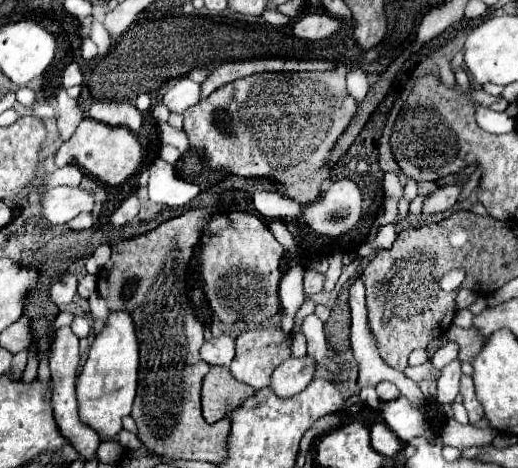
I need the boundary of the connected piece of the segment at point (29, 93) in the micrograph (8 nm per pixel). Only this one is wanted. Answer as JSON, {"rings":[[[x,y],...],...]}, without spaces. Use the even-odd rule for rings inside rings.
{"rings":[[[26,87],[16,91],[16,99],[18,99],[18,103],[24,105],[26,109],[30,109],[30,107],[36,103],[36,99],[34,99],[34,91],[32,91],[32,89],[26,89]]]}

